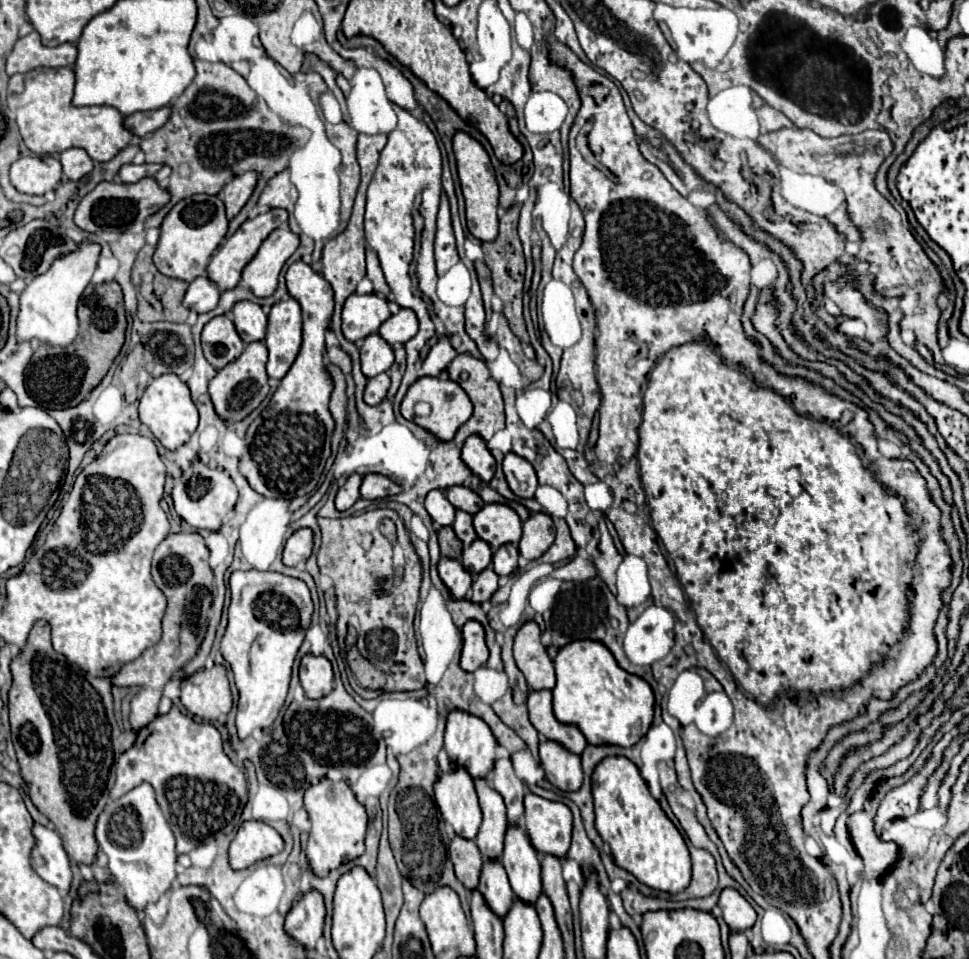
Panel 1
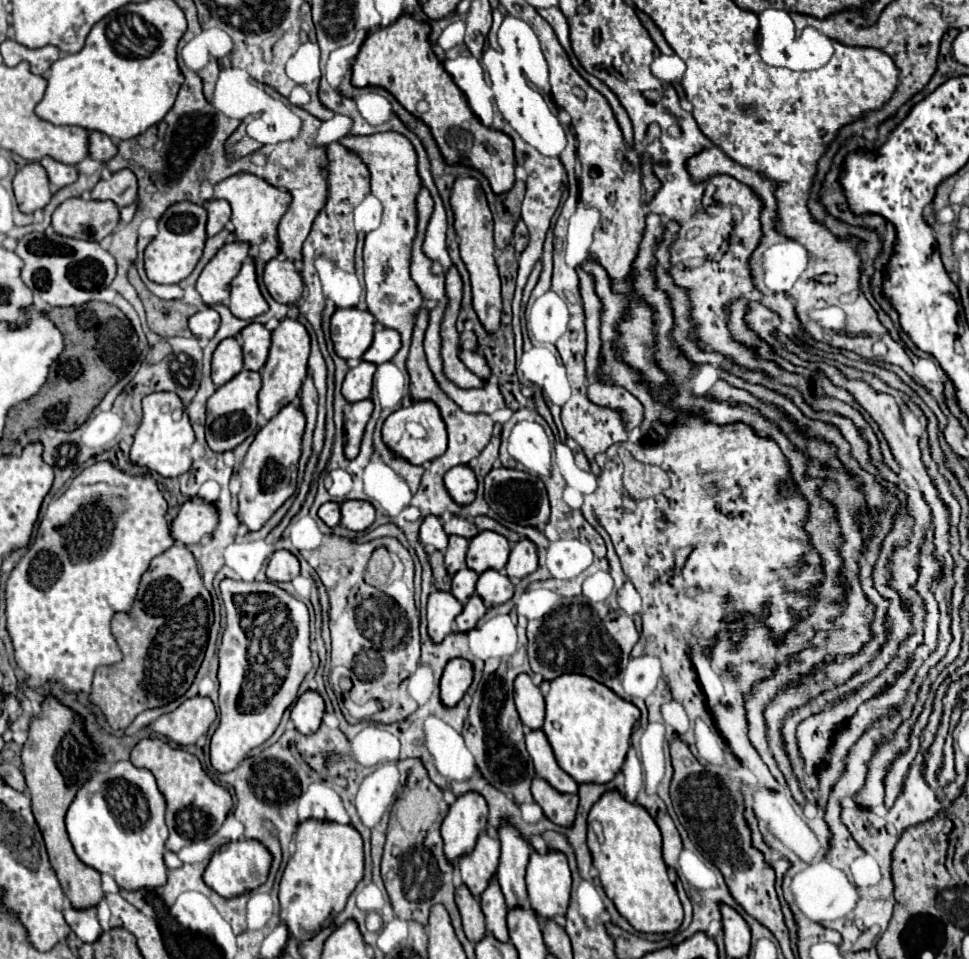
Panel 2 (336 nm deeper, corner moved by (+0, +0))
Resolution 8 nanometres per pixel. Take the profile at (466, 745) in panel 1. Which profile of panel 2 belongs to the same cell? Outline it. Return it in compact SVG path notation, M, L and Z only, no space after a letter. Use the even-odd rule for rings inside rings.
M468 792L456 798L440 828L446 860L456 862L460 856L470 854L476 846L478 836L486 830L486 822L488 806L480 794Z

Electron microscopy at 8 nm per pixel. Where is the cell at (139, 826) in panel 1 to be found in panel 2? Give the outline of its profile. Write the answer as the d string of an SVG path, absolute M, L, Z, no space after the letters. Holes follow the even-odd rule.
M116 762L106 772L92 772L92 776L78 788L66 812L66 832L76 856L100 874L110 874L124 890L158 888L166 884L168 868L162 860L166 850L168 828L164 824L166 800L160 794L152 772L136 768L132 762Z

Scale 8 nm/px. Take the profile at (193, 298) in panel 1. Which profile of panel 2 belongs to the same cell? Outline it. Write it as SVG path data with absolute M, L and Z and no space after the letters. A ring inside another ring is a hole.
M208 306L204 310L200 310L200 312L196 312L192 316L192 320L190 320L190 330L200 340L214 338L218 326L220 326L220 316L218 316L218 312L214 308L208 308Z

